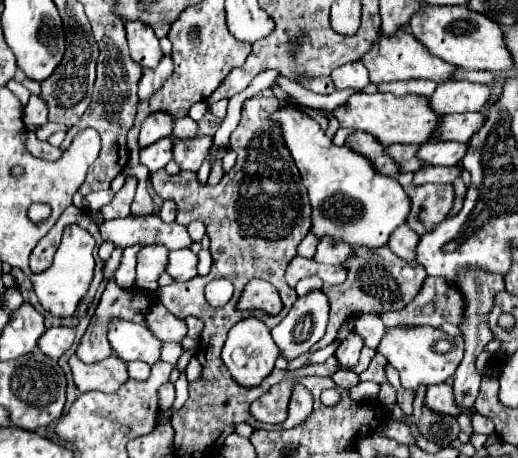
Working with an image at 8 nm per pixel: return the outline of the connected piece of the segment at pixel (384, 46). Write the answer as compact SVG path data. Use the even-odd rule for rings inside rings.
M397 31L391 37L379 35L373 49L361 61L367 67L373 85L391 83L391 81L409 81L409 79L429 79L435 83L443 83L453 79L453 73L457 71L457 67L443 63L443 59L435 59L411 33L405 31Z

